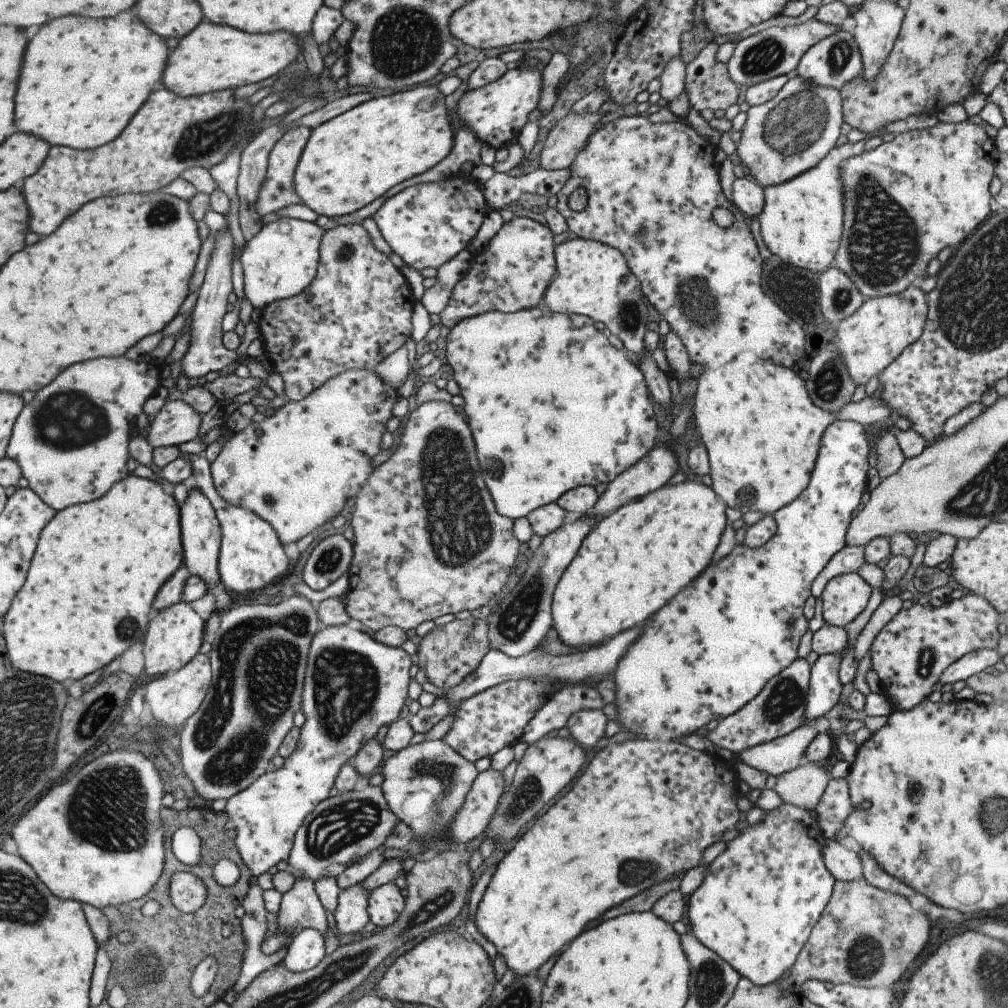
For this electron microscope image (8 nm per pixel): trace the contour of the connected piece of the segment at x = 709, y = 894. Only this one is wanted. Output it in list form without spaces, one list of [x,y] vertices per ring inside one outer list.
[[[782,802],[777,810],[765,812],[761,824],[743,828],[739,836],[728,842],[725,850],[709,863],[701,884],[688,897],[690,933],[753,986],[773,984],[790,968],[831,896],[835,880],[823,866],[821,840],[812,812]]]

